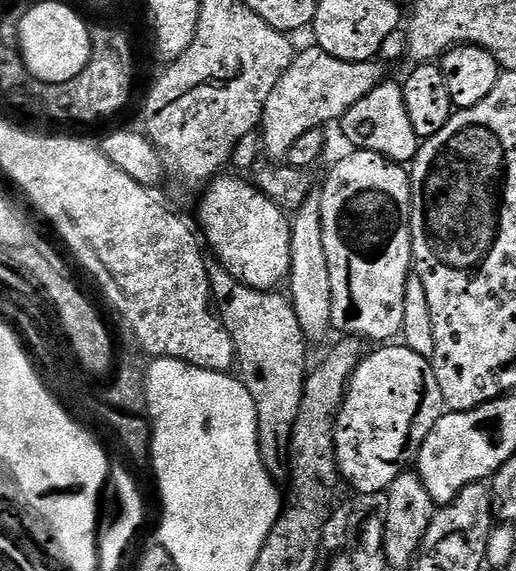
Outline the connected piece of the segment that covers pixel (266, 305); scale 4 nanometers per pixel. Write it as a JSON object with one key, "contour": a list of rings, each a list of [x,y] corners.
{"contour":[[[239,282],[231,285],[232,292],[228,292],[224,297],[219,297],[218,300],[218,315],[221,320],[224,321],[226,330],[230,334],[230,338],[234,342],[236,347],[236,364],[240,372],[238,371],[239,379],[248,387],[248,393],[250,398],[254,398],[256,403],[256,413],[258,414],[258,438],[260,439],[260,453],[262,454],[262,462],[266,466],[266,470],[272,476],[273,480],[277,482],[284,482],[289,479],[289,448],[291,446],[291,434],[294,430],[295,419],[298,418],[299,403],[302,402],[303,388],[305,377],[310,372],[310,365],[308,366],[308,344],[304,341],[306,336],[306,330],[298,322],[298,314],[292,309],[292,301],[287,295],[279,296],[281,293],[276,290],[269,290],[266,292],[260,292],[256,288],[247,288],[245,284]]]}

